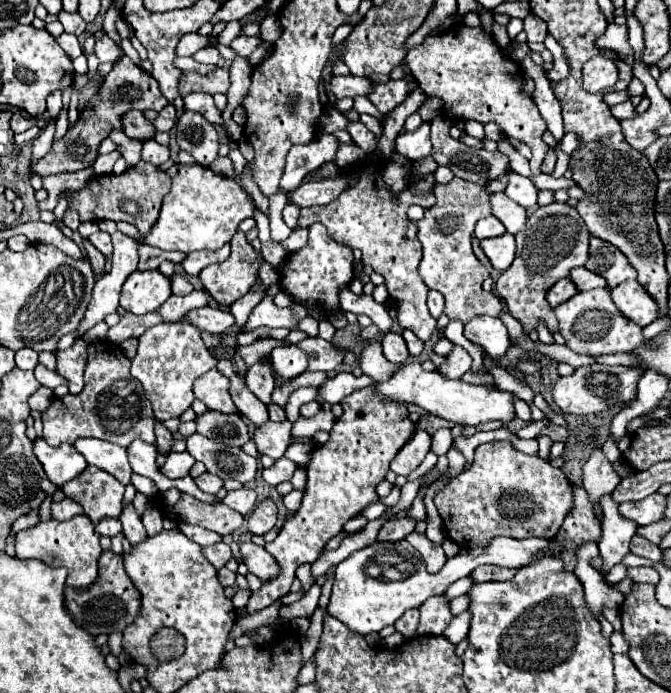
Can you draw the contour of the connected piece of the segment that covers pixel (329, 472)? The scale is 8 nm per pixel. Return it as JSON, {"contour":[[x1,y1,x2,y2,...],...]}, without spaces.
{"contour":[[362,388,346,396,342,402,344,414,330,430,330,440,324,446,314,446,308,462,308,484,304,488,302,506,288,518,276,540,264,548,278,560,280,574,272,582,264,582,260,592,252,592,244,614,262,610,290,592,294,570,304,562,314,562,322,554,330,538,338,536,344,524,378,502,376,484,384,480,388,464,414,432,408,420,408,410,398,402,382,402,374,390]]}

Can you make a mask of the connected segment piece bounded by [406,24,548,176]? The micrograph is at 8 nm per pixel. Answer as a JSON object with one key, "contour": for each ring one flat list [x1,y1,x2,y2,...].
{"contour":[[464,24,456,26,456,32,426,36,424,42,412,48,406,62,416,78,418,86,426,96,442,100,442,110,448,120,478,120,482,124,496,122,508,138,516,138,532,150,532,176,540,174,548,144,542,142,546,122,542,120,532,98,520,94,524,72,516,62,506,62,500,46,480,26,470,28]]}

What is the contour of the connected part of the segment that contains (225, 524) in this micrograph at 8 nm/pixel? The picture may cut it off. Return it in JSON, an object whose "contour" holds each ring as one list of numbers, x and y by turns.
{"contour":[[156,494,152,498,152,506,158,508,164,514,164,518,202,526,202,528,218,532,220,536,232,534,244,522,242,514,238,514,236,510,230,510,222,502,216,505,204,504,198,498,188,496,188,494,180,494,180,500,174,506,168,506,166,500,160,494]]}

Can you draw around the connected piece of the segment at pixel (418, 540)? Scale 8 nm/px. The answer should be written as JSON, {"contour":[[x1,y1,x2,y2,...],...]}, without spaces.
{"contour":[[412,532,412,534,408,534,404,540,422,554,422,558,424,558,424,562,426,562,426,570,438,572,438,570,444,566,446,554,444,554,442,546,440,546,440,544,434,544,432,540,428,540,426,534]]}

